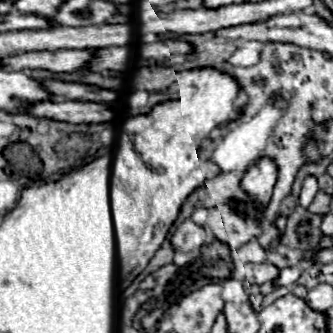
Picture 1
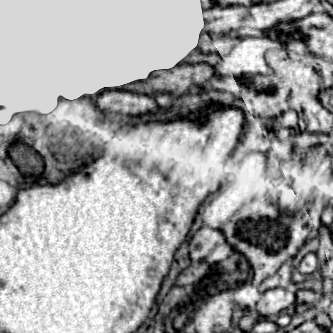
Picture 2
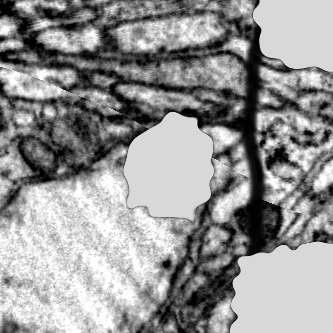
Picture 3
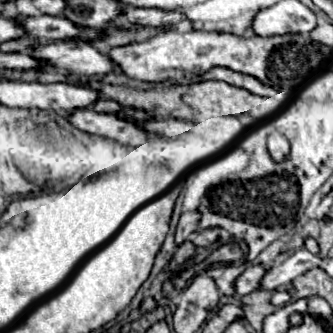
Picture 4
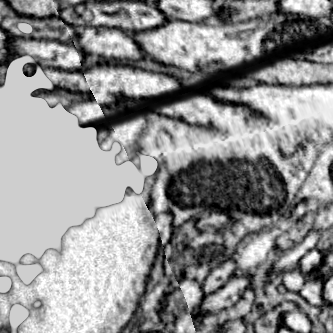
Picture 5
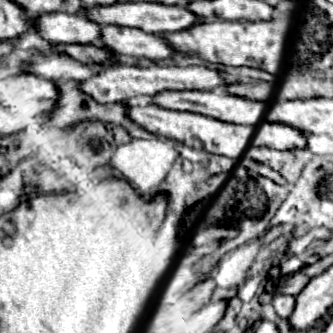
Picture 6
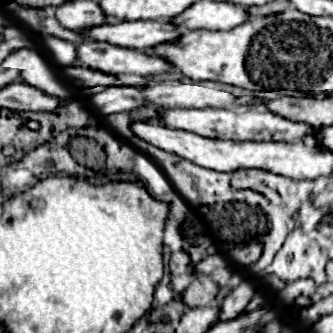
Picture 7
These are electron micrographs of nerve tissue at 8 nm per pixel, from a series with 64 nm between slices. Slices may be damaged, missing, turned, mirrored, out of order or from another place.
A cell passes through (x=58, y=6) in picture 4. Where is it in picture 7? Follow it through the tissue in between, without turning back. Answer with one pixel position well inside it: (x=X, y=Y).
(x=81, y=13)

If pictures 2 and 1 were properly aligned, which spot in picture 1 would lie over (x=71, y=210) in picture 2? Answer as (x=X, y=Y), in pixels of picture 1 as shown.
(x=72, y=213)

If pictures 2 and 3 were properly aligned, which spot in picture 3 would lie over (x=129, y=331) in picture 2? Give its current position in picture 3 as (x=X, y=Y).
(x=141, y=323)

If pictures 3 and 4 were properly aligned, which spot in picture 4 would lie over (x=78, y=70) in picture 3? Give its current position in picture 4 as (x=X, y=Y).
(x=66, y=88)

